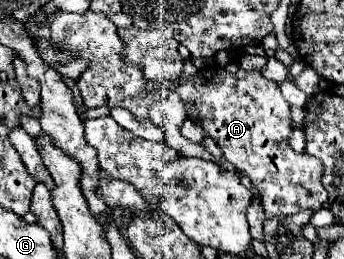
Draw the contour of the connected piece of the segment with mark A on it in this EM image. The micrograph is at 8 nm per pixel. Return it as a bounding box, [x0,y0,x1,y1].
[175,67,327,217]

